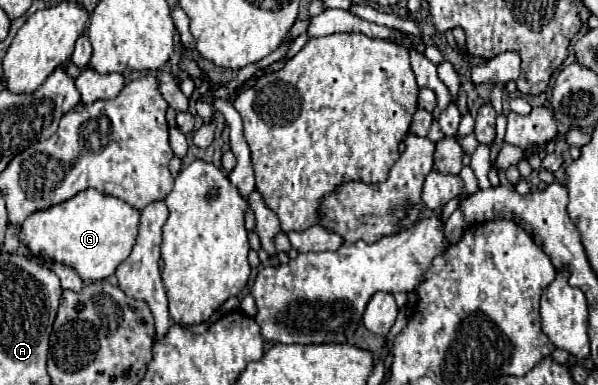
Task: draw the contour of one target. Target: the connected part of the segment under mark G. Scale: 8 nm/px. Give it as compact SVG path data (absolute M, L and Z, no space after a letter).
M86 189L64 203L34 211L20 225L18 239L38 261L72 267L80 279L88 283L114 275L116 267L132 251L138 235L138 223L140 213L122 199L108 197L96 189Z

